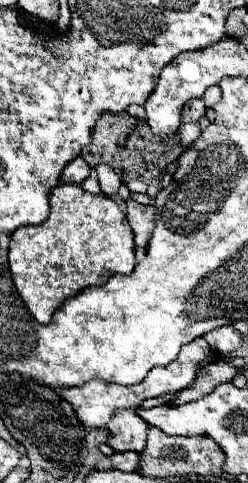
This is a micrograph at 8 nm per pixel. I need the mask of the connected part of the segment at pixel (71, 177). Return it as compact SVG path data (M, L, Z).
M77 156L75 160L71 160L69 166L65 166L61 180L69 184L81 184L89 176L89 172L91 172L91 166L81 156Z

